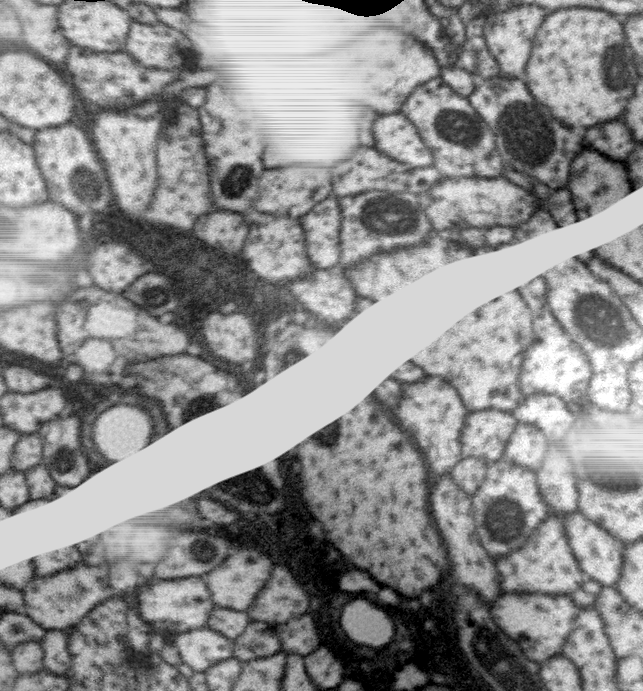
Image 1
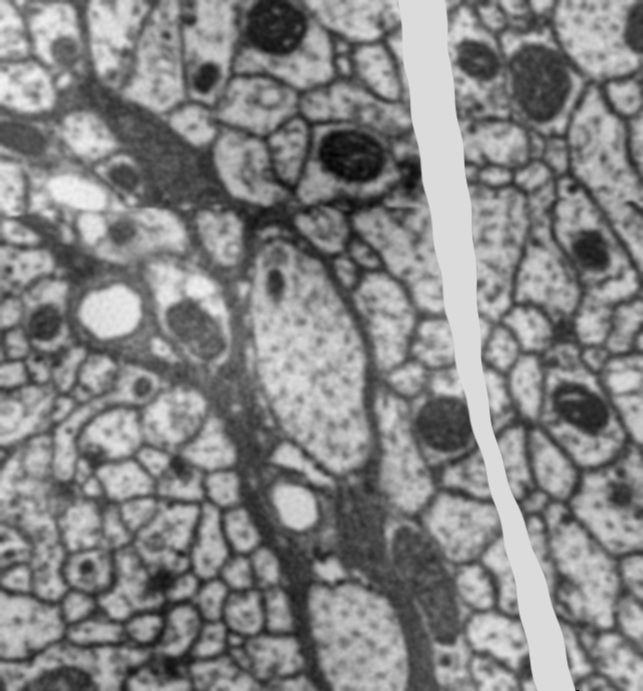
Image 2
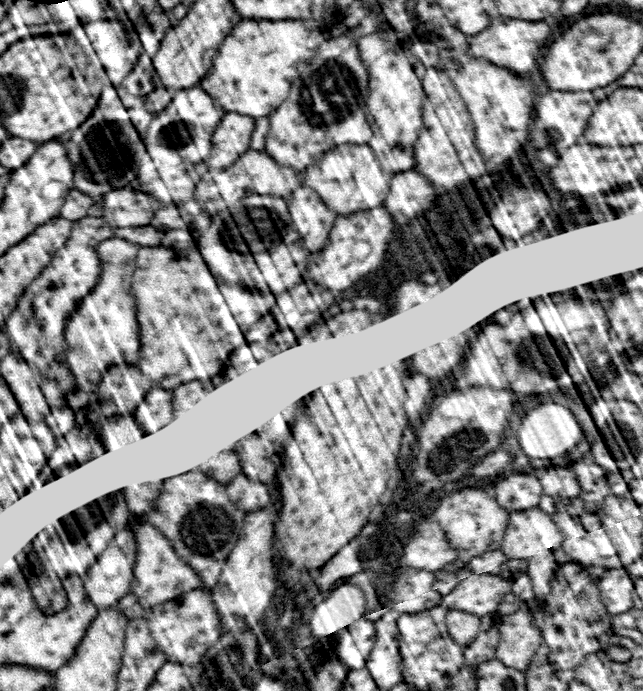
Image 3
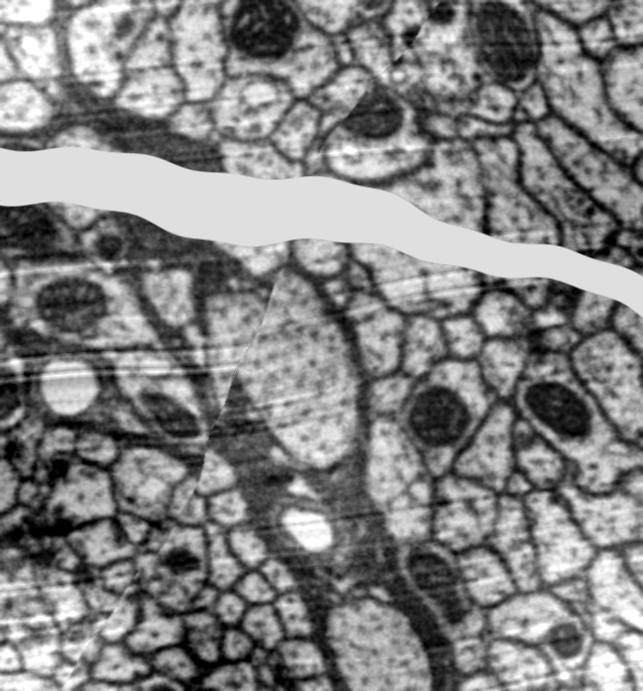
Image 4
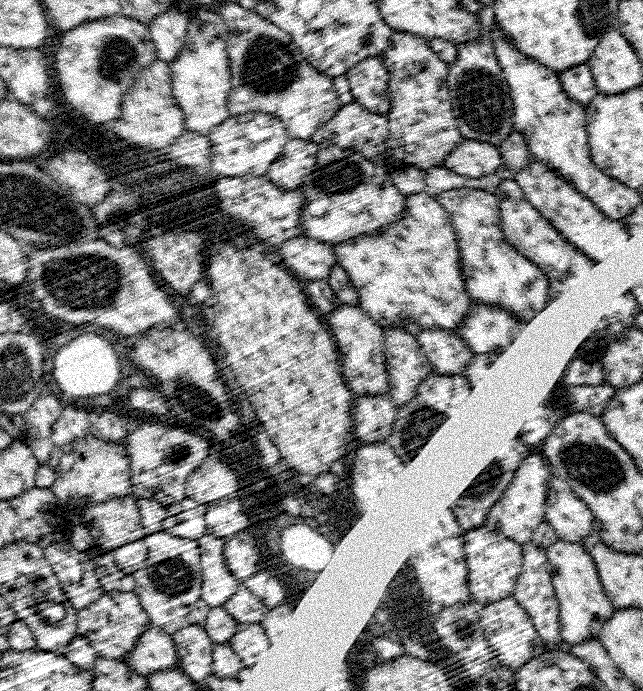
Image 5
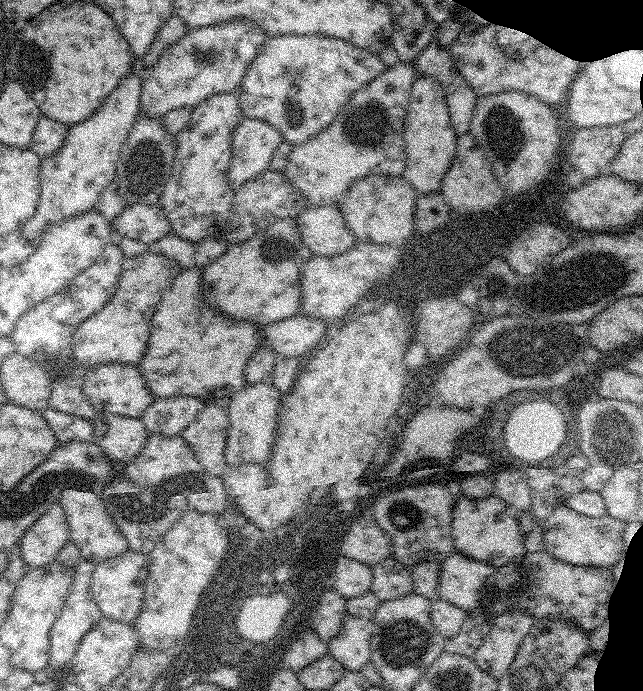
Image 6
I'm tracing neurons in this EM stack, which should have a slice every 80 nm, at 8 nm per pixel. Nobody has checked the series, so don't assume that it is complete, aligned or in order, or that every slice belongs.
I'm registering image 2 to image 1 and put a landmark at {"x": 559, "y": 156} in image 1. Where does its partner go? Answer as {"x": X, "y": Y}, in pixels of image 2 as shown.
{"x": 567, "y": 107}

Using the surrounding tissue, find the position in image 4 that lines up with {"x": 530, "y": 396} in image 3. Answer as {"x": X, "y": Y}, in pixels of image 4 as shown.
{"x": 84, "y": 349}

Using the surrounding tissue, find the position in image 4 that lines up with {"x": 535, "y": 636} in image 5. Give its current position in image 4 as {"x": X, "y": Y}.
{"x": 511, "y": 577}

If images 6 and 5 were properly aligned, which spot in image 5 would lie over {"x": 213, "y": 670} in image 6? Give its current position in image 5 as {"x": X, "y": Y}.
{"x": 403, "y": 644}

